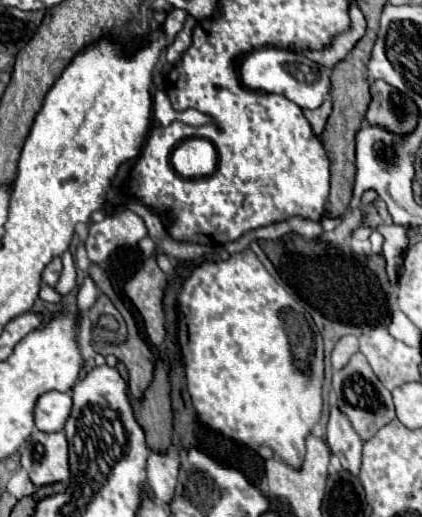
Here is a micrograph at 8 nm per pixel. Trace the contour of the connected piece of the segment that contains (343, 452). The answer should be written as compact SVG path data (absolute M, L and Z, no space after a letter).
M330 406L330 416L326 424L326 440L330 450L340 458L342 468L346 468L348 472L356 476L360 470L364 440L356 436L356 430L352 428L352 424L348 424L348 418L336 406Z

